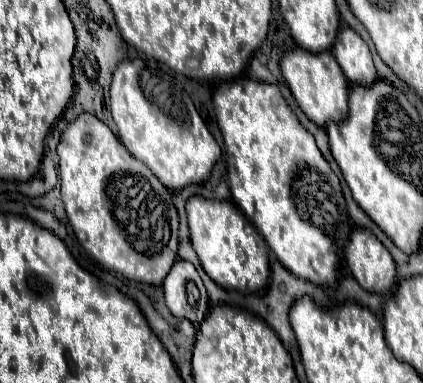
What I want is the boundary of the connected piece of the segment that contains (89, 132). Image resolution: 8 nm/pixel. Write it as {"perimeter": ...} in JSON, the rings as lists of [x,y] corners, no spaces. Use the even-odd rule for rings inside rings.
{"perimeter":[[[82,113],[66,127],[58,143],[58,157],[64,209],[72,231],[84,251],[94,257],[100,265],[104,265],[106,269],[114,269],[126,279],[148,285],[160,285],[178,257],[178,213],[172,203],[172,193],[152,175],[152,171],[144,163],[140,163],[126,151],[126,147],[118,141],[118,137],[110,131],[108,125],[104,125],[90,113]]]}

